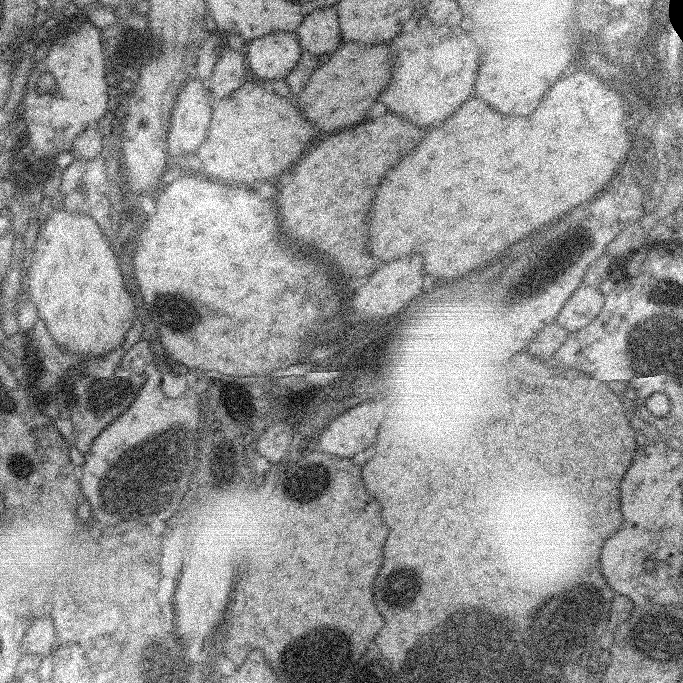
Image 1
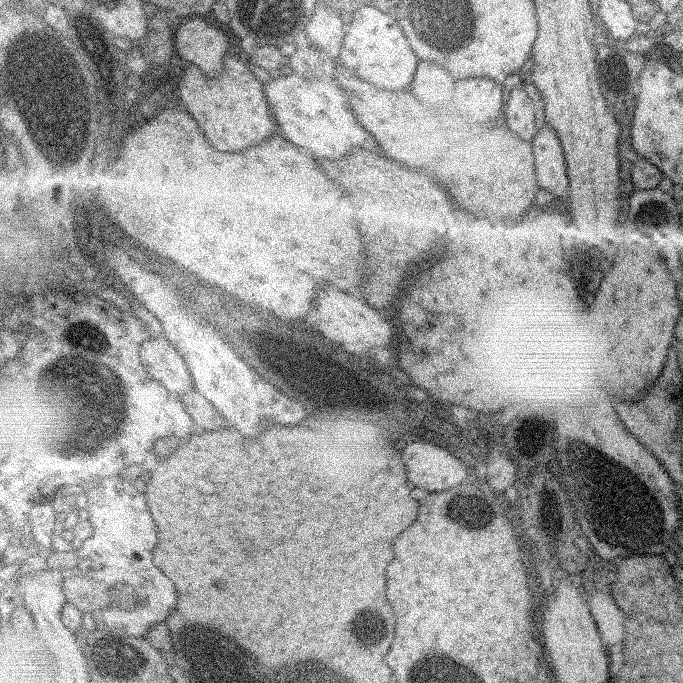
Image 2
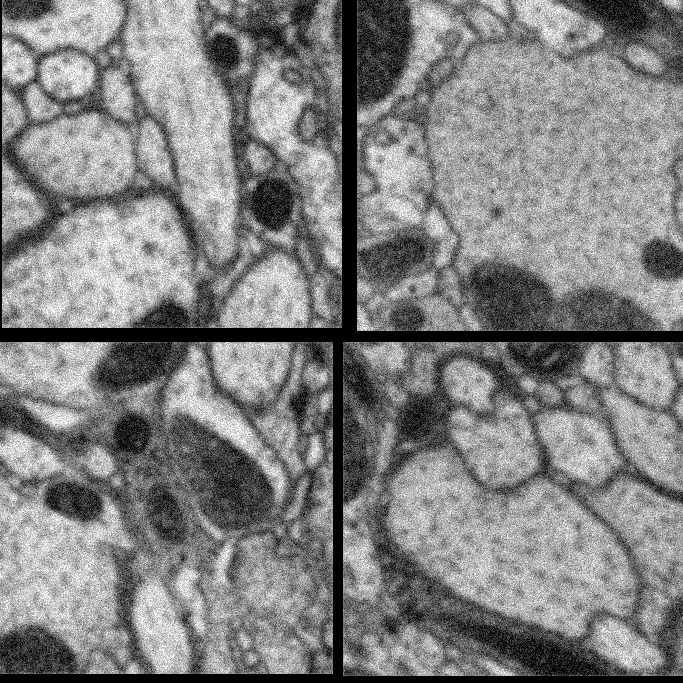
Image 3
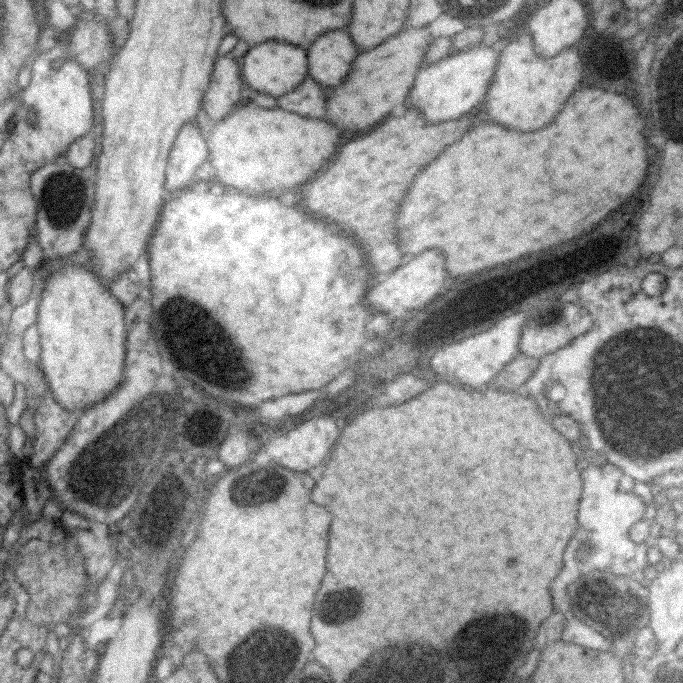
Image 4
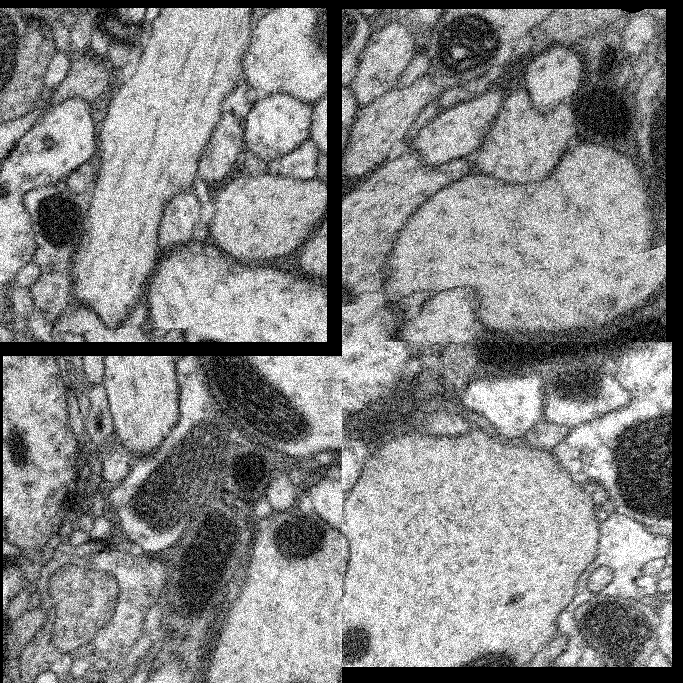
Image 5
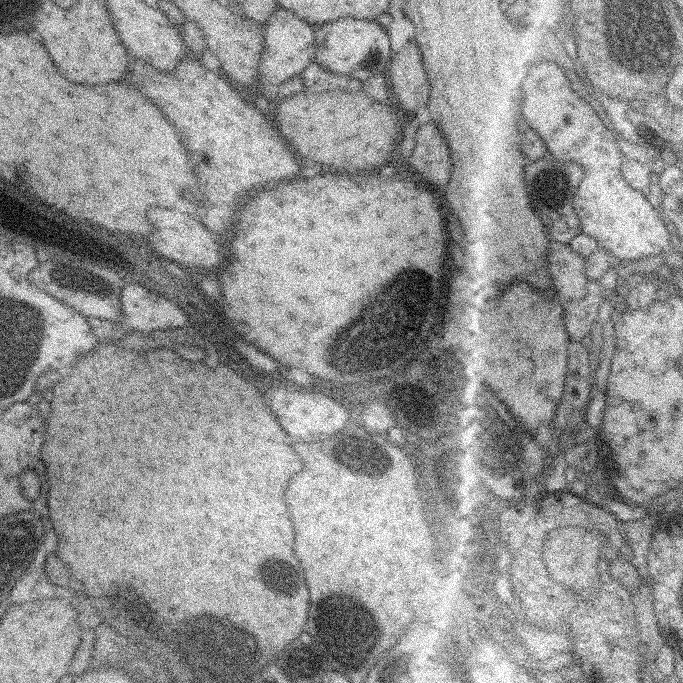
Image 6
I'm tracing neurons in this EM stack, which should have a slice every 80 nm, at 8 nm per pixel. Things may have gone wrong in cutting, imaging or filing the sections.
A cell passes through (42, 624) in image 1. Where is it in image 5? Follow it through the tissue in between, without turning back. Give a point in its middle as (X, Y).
(24, 629)

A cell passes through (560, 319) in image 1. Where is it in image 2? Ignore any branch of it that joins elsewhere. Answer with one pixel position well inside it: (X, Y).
(159, 361)

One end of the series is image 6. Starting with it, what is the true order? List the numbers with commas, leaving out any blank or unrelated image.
6, 5, 4, 3, 2, 1

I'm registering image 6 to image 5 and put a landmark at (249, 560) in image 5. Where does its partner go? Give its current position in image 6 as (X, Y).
(419, 487)

